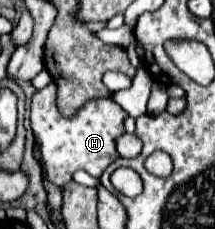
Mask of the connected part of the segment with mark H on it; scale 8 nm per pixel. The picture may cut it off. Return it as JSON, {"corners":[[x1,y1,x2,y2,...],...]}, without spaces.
{"corners":[[49,83,33,95,31,103,31,127,39,141,41,155,49,179,55,185,65,185,77,169,87,171,93,177,101,177,103,171,119,157,115,149,115,137,123,133,123,119,127,113,111,99,91,99,73,117,63,117,57,107,57,85]]}

